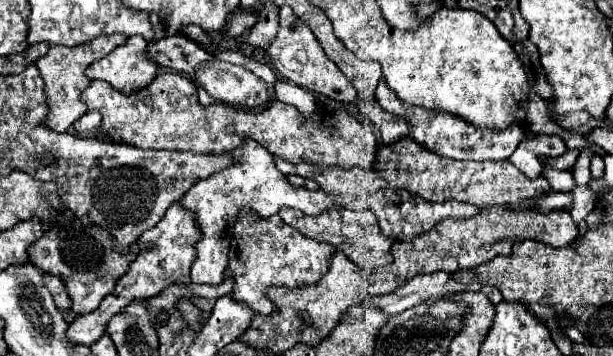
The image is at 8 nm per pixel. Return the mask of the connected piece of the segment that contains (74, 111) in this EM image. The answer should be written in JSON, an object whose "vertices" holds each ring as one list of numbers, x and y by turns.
{"vertices":[[101,35,97,39,85,41,81,45,75,47,63,47,63,45,53,45,49,47,47,55,39,57,35,61,37,69,41,71,41,77,45,81,45,93,47,93,47,105,49,105,49,127,63,133,67,131,85,111,85,103,81,101,81,93,83,89,91,83,91,79,85,75,85,69,95,61,105,57,107,53,111,53,117,45,123,45,127,41,127,37,123,35]]}

